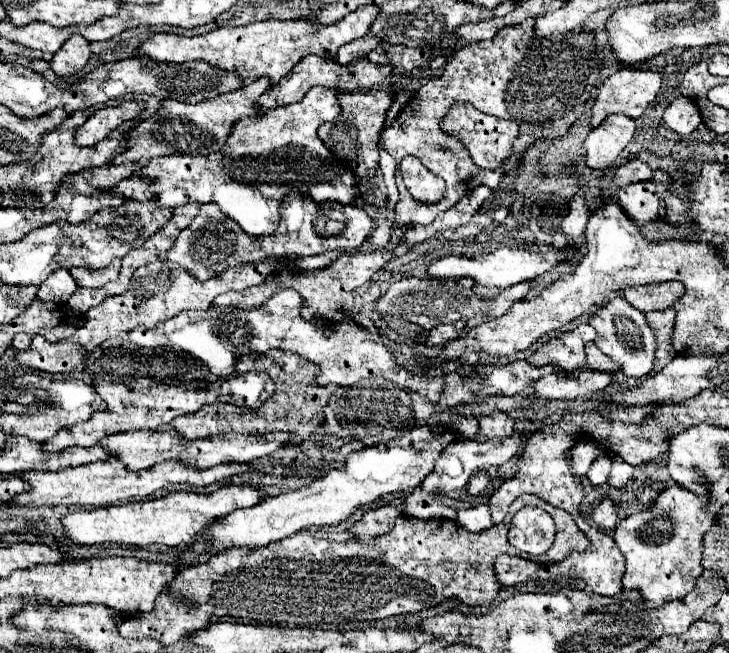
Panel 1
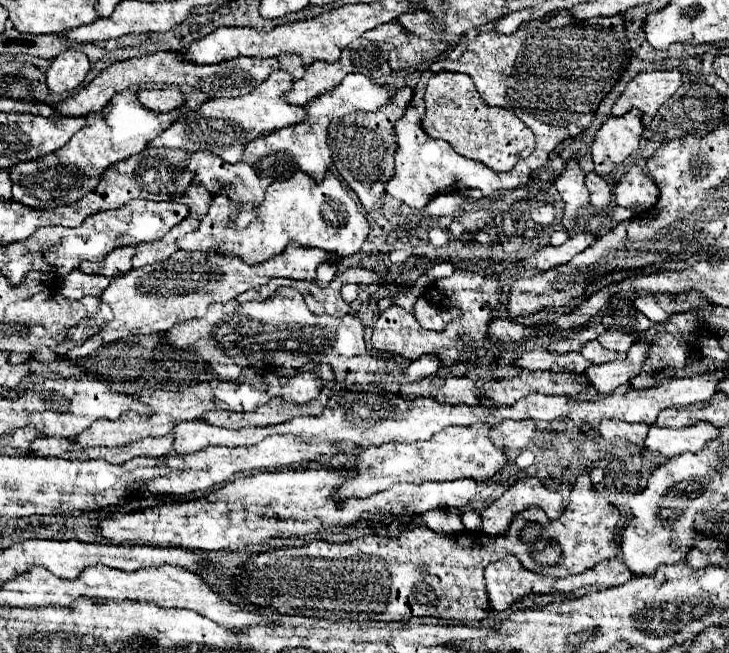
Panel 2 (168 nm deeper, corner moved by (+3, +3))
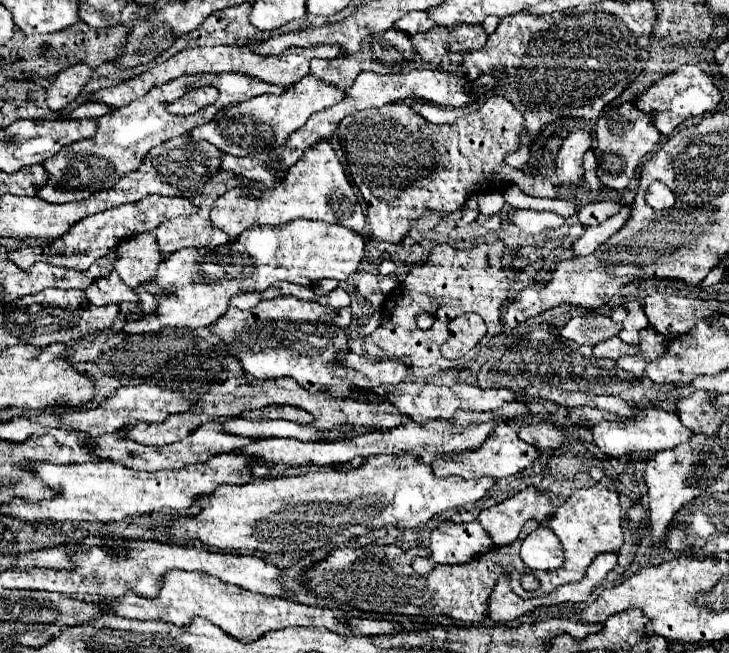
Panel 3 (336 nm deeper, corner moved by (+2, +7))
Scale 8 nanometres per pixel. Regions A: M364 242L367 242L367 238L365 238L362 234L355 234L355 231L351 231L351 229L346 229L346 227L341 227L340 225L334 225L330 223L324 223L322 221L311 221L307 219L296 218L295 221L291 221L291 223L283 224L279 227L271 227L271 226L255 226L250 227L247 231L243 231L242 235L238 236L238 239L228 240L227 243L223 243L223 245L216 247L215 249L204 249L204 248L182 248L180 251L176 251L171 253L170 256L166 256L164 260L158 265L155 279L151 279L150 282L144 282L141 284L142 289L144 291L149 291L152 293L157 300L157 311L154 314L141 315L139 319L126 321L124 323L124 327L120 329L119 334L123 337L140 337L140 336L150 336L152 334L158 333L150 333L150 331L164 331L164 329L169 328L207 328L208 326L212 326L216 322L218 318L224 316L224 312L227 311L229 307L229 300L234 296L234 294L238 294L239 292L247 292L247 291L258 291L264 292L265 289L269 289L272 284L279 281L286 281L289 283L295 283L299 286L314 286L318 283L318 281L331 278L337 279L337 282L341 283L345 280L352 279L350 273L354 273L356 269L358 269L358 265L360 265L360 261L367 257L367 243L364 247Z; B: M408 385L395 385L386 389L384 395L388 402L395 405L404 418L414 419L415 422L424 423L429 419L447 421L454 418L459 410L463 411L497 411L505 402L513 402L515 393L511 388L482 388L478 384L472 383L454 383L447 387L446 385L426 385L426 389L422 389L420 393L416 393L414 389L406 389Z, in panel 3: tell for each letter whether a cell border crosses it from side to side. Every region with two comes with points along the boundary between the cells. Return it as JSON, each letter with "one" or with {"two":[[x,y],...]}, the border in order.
{"A":"one","B":"one"}

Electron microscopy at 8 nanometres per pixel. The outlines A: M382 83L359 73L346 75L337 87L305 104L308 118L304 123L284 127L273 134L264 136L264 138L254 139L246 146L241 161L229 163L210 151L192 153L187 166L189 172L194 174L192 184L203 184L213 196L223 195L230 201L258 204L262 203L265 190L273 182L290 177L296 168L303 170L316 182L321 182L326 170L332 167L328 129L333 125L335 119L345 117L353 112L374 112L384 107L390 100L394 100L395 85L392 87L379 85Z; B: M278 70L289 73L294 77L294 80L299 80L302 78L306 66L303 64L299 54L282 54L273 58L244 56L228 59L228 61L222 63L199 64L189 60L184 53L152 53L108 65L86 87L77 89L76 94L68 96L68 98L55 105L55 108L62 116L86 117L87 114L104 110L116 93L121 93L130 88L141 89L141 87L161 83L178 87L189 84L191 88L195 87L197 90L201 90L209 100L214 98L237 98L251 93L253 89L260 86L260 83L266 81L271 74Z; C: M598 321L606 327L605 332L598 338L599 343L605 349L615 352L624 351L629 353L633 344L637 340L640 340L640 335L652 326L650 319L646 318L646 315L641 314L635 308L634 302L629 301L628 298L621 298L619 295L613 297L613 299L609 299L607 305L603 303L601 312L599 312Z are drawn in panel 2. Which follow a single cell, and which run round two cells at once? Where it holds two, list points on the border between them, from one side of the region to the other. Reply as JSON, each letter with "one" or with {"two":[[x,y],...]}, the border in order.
{"A":"one","B":"one","C":"one"}

